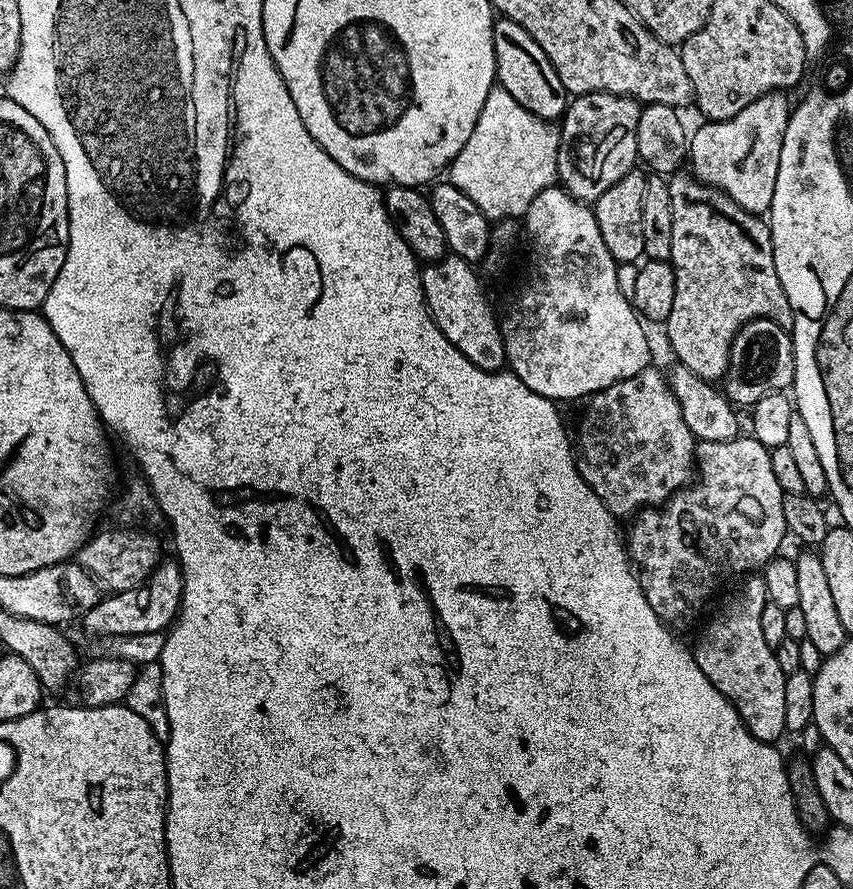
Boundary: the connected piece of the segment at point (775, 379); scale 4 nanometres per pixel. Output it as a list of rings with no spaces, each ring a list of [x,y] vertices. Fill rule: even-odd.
[[[752,318],[736,331],[736,336],[727,349],[722,391],[733,405],[751,406],[766,394],[791,389],[795,373],[796,363],[789,329],[778,326],[772,320]]]

